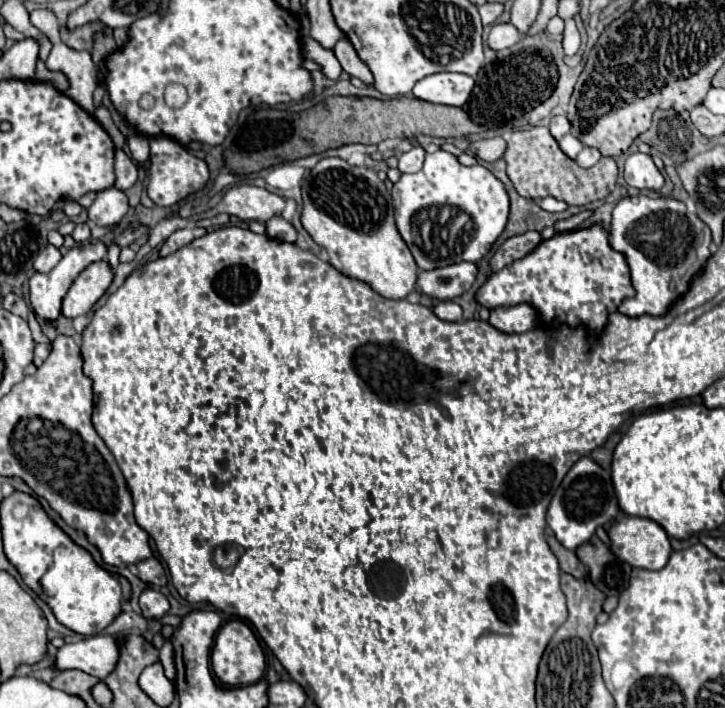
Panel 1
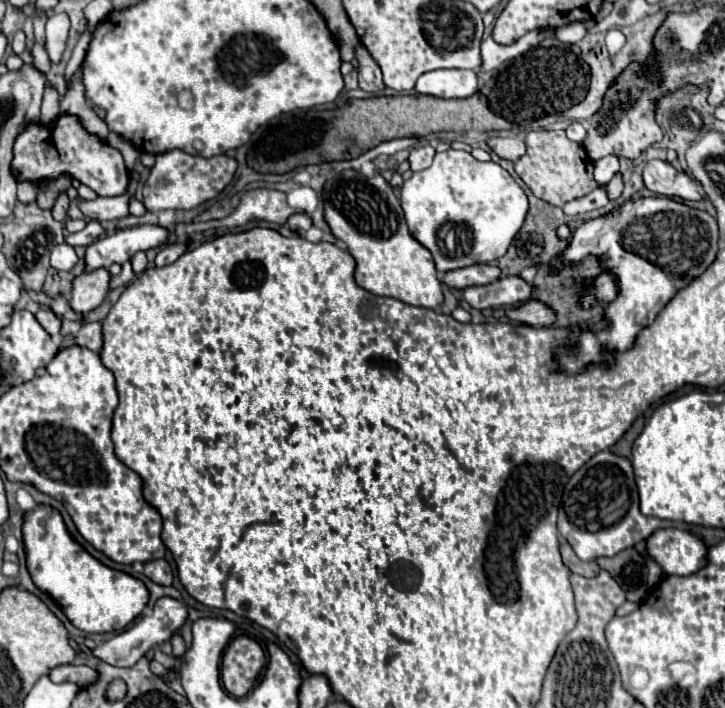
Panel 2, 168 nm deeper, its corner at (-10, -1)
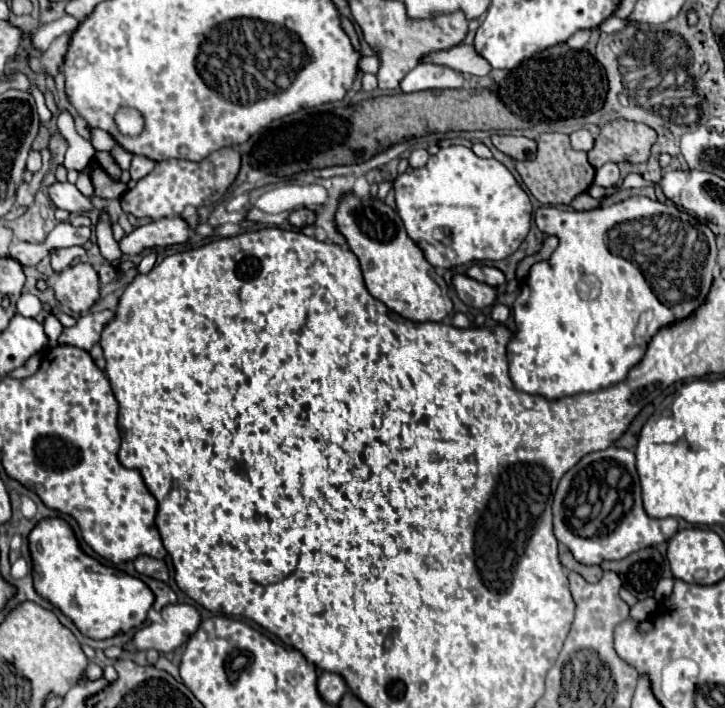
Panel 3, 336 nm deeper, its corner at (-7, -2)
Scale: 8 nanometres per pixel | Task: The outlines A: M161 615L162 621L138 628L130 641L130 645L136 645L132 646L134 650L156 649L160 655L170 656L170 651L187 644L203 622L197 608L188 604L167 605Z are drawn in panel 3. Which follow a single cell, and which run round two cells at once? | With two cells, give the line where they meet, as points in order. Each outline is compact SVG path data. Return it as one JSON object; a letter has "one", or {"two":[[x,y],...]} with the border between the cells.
{"A":"one"}

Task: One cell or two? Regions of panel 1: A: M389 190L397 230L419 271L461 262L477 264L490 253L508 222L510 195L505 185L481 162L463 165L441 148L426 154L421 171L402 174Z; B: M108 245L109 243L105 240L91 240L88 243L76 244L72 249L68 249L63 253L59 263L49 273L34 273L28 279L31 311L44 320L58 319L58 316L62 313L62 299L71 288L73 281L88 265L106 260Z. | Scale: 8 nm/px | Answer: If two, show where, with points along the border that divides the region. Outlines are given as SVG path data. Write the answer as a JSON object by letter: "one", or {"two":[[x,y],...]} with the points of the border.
{"A":"one","B":"one"}

